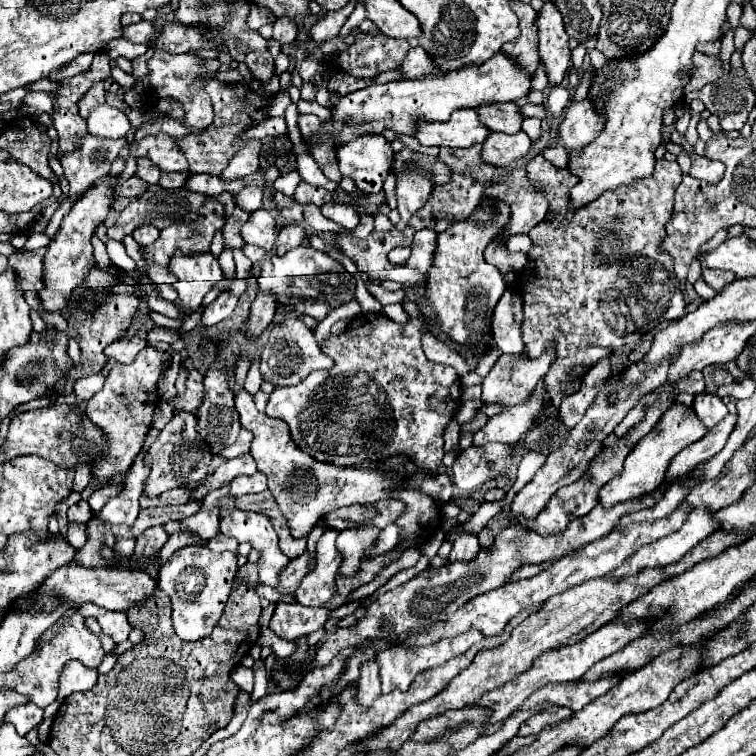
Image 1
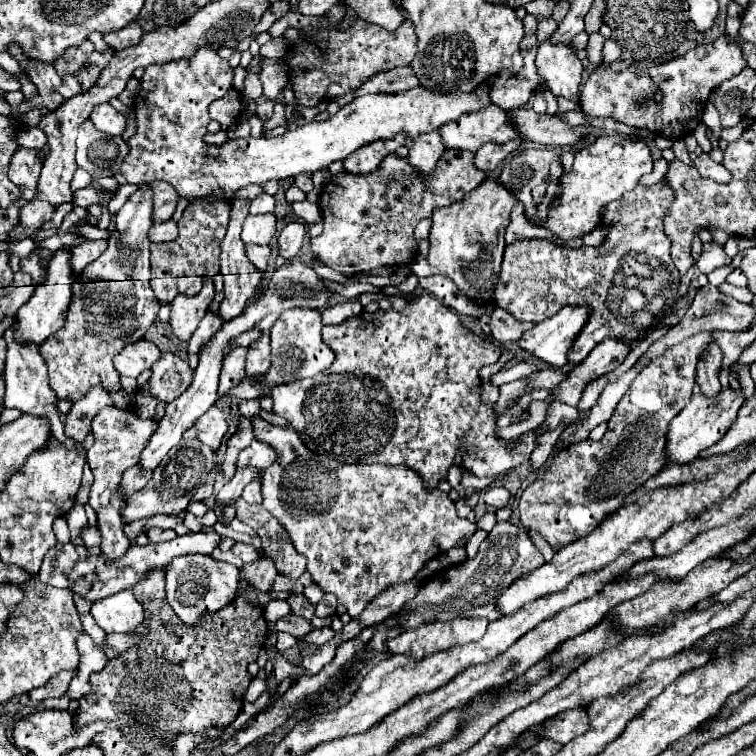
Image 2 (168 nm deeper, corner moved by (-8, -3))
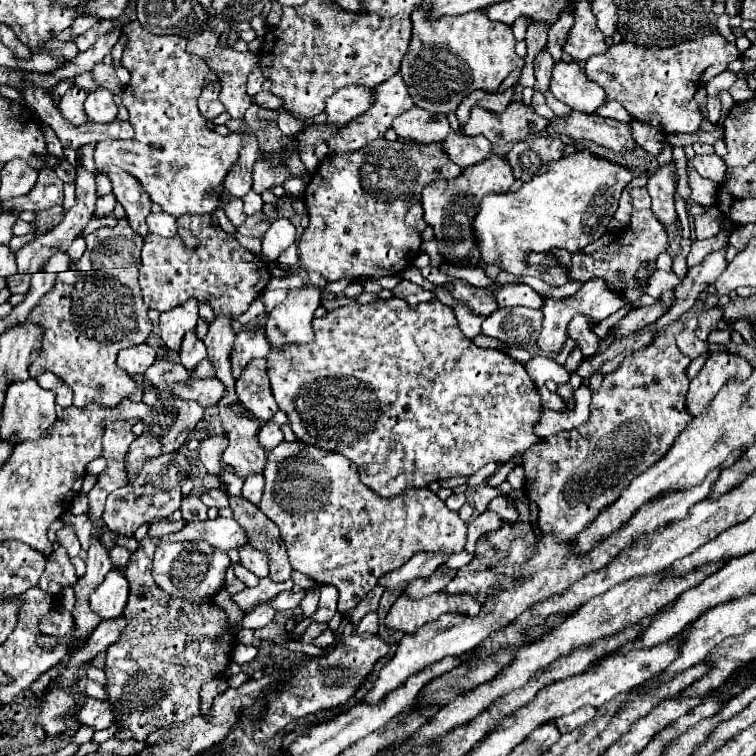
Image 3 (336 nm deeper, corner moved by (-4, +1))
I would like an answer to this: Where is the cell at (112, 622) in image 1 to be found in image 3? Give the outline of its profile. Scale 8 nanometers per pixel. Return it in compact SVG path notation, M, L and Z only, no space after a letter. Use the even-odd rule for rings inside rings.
M110 570L104 582L90 594L90 608L102 620L120 618L126 602L128 602L128 582L120 570Z

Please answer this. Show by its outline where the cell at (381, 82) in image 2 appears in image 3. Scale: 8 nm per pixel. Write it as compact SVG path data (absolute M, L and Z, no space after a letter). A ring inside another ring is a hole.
M346 86L338 94L332 96L326 104L326 114L328 114L328 124L346 124L362 110L370 108L370 88L366 86Z

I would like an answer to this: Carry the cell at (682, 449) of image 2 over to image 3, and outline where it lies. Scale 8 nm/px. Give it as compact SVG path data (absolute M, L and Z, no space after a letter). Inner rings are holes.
M726 350L712 352L700 374L690 382L690 390L686 394L686 408L690 410L690 416L702 414L702 410L706 410L706 406L714 400L714 394L718 394L730 378L742 380L750 378L750 374L752 368L742 356Z

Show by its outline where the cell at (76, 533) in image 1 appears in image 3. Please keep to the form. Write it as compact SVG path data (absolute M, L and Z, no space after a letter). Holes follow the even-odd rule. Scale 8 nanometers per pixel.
M66 512L66 514L62 516L62 520L64 520L64 524L70 526L70 528L76 532L76 536L80 538L82 550L88 550L88 546L90 546L90 532L92 532L92 524L90 524L88 516L86 516L86 514L74 516L72 512Z

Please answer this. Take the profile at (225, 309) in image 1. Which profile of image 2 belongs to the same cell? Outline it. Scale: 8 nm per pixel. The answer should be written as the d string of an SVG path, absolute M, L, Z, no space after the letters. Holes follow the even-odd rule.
M206 313L204 318L198 324L198 328L194 332L194 336L188 340L188 362L189 366L196 369L199 361L200 350L206 342L210 342L210 338L222 328L222 320L219 314Z

